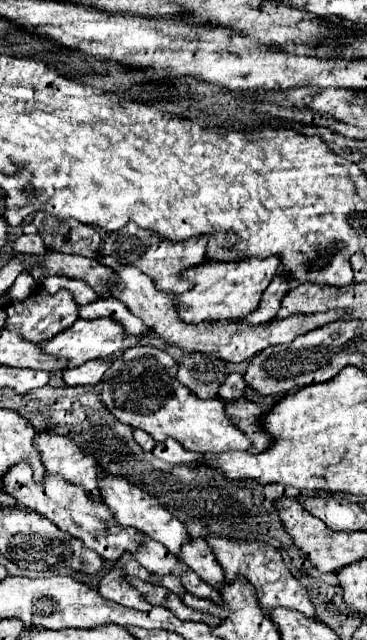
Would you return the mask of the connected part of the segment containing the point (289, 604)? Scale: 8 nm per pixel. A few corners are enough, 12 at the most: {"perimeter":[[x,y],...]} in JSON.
{"perimeter":[[208,537],[226,579],[246,577],[260,607],[316,617],[276,547]]}

